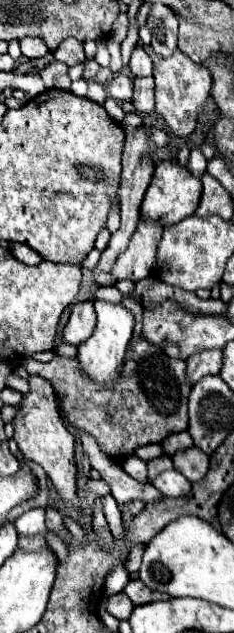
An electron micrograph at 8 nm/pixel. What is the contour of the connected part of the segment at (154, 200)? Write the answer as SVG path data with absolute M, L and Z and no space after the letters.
M159 161L155 165L155 173L151 179L151 185L145 193L145 199L141 203L141 215L149 219L161 219L161 223L175 225L177 221L193 215L199 207L199 197L203 191L203 183L199 177L189 175L187 167L181 167L177 161Z

